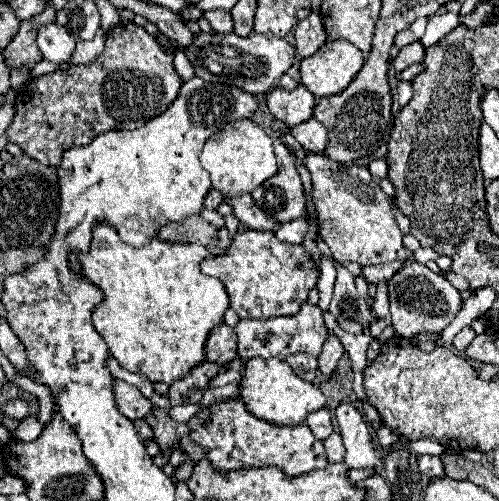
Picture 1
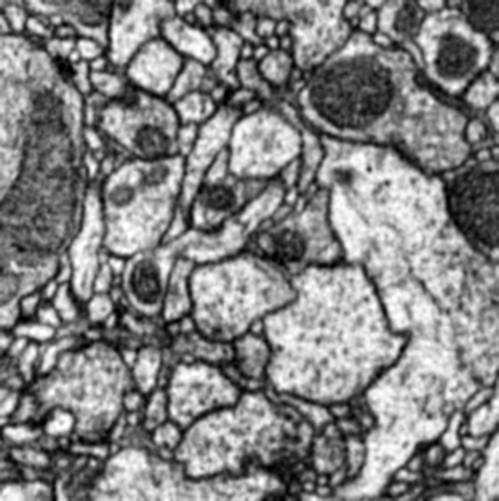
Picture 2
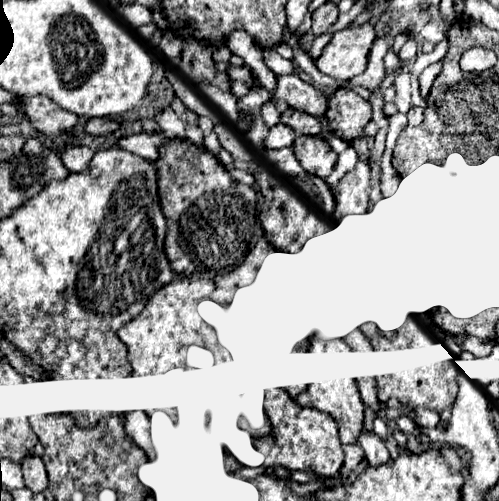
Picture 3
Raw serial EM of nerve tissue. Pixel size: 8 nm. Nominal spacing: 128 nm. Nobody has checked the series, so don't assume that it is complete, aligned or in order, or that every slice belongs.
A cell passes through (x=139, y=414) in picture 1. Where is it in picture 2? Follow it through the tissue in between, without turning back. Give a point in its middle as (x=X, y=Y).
(x=356, y=452)

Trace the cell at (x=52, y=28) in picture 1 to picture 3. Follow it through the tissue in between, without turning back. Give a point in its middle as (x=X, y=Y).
(x=70, y=46)

